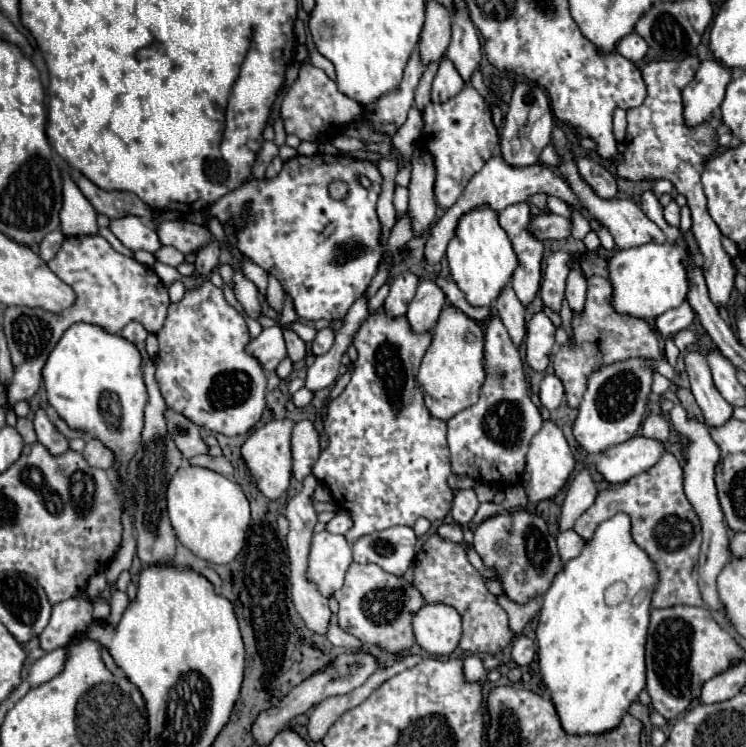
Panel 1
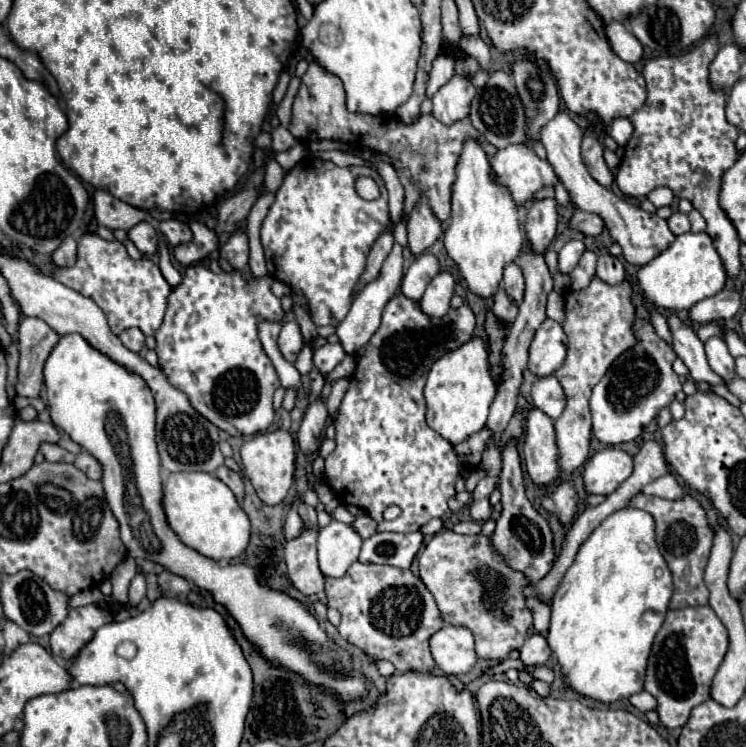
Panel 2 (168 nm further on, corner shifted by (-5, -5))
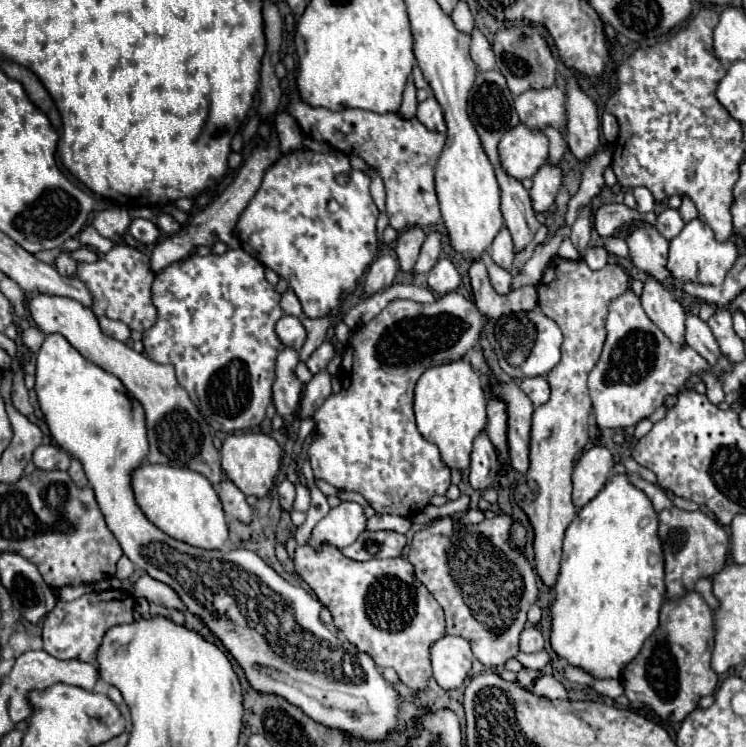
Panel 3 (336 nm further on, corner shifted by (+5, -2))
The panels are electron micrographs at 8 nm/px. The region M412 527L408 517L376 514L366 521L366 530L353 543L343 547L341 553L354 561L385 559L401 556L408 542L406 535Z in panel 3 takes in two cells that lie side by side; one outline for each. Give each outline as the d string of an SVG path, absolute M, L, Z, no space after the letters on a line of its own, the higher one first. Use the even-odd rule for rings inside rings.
M376 514L367 518L366 521L366 530L368 531L386 530L407 534L410 527L412 527L410 518L398 515Z
M365 530L357 540L340 550L349 559L365 562L370 559L399 557L406 542L408 542L406 535L402 533Z

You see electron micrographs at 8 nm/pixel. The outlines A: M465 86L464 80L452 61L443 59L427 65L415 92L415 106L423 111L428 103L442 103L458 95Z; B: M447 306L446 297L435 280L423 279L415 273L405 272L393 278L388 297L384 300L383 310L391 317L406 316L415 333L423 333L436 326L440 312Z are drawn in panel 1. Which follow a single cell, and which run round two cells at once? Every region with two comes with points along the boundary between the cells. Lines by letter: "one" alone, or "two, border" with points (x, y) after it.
A: two, border (439, 62), (431, 83), (431, 101)
B: two, border (421, 280), (404, 313), (405, 315)

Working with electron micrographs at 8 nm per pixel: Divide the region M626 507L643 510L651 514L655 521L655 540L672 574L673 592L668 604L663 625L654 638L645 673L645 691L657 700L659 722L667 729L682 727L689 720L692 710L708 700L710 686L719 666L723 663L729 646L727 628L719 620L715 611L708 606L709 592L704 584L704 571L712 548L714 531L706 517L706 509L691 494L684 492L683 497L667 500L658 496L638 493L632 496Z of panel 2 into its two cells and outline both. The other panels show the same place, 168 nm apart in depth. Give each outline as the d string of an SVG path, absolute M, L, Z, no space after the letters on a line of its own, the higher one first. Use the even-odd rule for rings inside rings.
M638 493L626 507L643 510L655 521L655 540L672 574L673 592L668 609L708 605L709 592L704 584L704 571L712 548L714 531L706 517L706 509L691 494L667 500L658 496Z
M708 605L668 609L654 638L645 673L645 691L657 700L659 722L667 729L682 727L692 710L708 700L710 686L729 646L727 628Z

